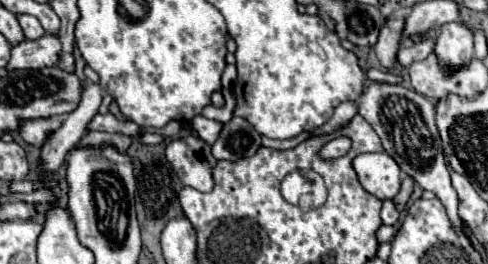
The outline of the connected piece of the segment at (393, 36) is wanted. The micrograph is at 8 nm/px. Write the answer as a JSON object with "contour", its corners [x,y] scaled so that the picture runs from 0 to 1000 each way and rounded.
{"contour":[[[803,72],[795,80],[775,140],[775,163],[766,170],[770,216],[783,239],[783,254],[803,261],[811,246],[811,208],[820,186],[820,140],[828,110],[828,72]]]}

